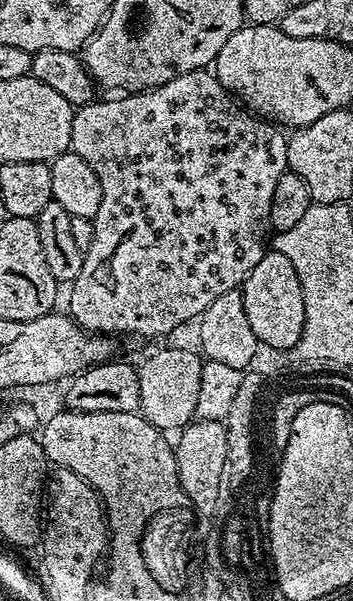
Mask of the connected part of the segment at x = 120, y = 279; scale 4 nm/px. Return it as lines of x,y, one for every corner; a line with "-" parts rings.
199,70
189,72
188,74
180,74
180,78
172,78
172,82
164,82
164,86
156,86
145,92
135,92
133,94
119,95
119,100
102,100
95,98
92,103
81,105
75,111
72,118
72,138
70,139
70,147
76,154
80,154
80,158
84,158
84,162
88,162
88,166
92,166
92,170
96,170
96,178
100,178
100,190
102,191
102,201
100,202
100,210
96,210
94,215
94,237
92,238
92,246
88,246
84,250
84,266
80,266
80,274
72,281
74,288
70,292
70,308
69,315
73,316
77,324
83,325
87,332
95,334
115,334
114,332
135,332
138,336
166,336
173,328
178,328
181,324
186,324
190,319
201,317
202,311
208,306
212,306
212,302
216,302
216,298
220,298
220,294
228,294
235,291
246,280
247,274
252,270
252,266
256,266
256,262
260,262
260,258
268,250
268,236
266,240
266,232
268,233
268,225
270,222
270,207
272,206
272,194
276,190
276,182
280,182
280,174
284,174
288,170
286,163
286,141
287,133
283,131
277,123
271,122
257,114
249,107
240,106
239,101
223,86
222,83
214,76
213,71

